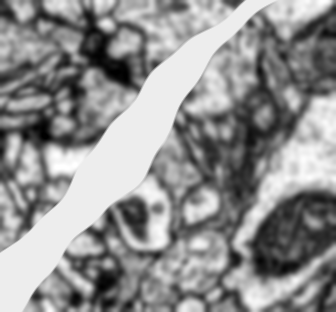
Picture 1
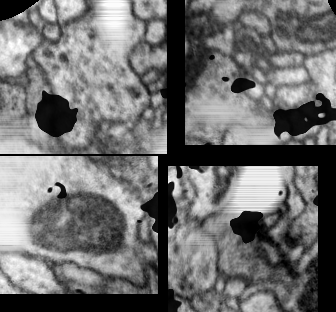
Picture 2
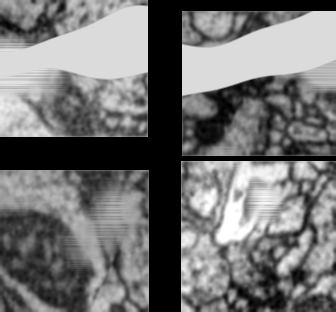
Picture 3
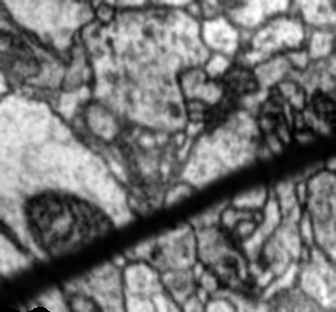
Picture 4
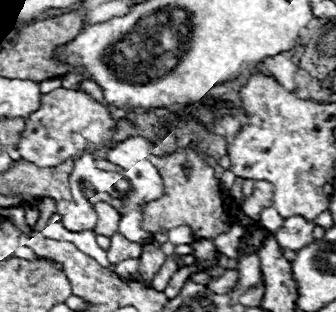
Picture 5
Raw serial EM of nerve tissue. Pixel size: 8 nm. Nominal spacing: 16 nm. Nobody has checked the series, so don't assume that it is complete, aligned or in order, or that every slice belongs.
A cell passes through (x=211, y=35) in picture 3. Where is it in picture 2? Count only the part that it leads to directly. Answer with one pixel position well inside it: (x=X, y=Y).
(x=149, y=4)

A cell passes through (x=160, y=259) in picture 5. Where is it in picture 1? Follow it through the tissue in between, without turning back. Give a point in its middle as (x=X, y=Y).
(x=19, y=121)

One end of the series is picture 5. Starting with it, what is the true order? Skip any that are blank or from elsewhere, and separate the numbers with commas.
5, 2, 4, 1, 3

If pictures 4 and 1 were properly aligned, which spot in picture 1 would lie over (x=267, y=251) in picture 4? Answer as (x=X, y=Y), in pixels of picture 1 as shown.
(x=71, y=291)

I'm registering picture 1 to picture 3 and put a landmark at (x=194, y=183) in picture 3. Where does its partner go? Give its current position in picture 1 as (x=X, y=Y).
(x=185, y=166)

